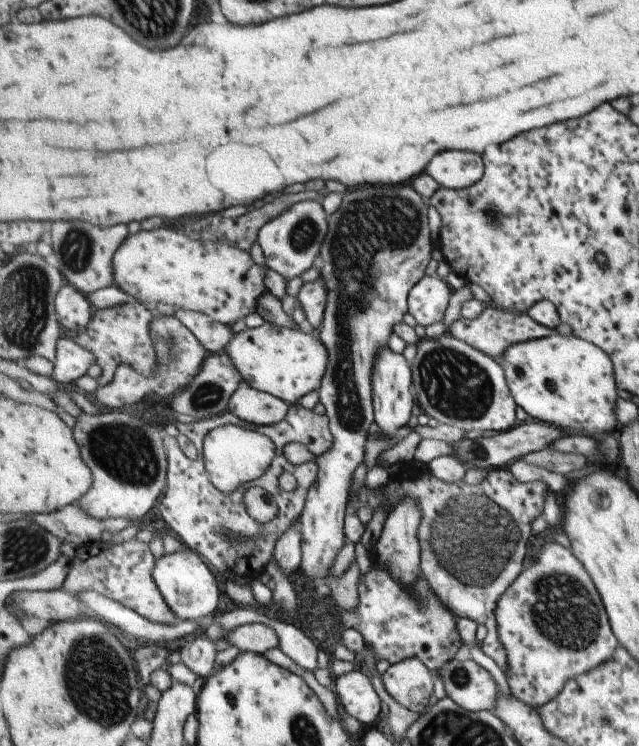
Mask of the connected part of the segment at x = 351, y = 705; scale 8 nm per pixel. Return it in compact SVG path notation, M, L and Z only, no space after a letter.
M354 670L333 680L331 687L342 712L353 716L365 729L377 727L381 718L383 699L377 692L372 678L365 672Z

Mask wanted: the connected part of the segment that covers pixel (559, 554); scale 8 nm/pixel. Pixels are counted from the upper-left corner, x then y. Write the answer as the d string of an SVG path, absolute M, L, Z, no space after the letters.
M547 542L533 562L500 598L496 617L501 644L508 651L509 670L504 674L511 694L529 706L539 707L557 698L571 678L611 660L619 640L611 632L593 578L569 548Z

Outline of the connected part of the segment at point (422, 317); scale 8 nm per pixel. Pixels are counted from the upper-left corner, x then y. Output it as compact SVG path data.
M437 275L425 276L409 294L410 313L417 319L418 324L424 327L441 322L447 314L453 292L443 278Z

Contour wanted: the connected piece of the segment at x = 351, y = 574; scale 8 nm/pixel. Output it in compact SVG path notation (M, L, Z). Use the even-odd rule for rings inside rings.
M354 562L345 571L343 576L329 576L323 578L323 584L330 588L330 596L334 604L340 610L355 610L359 604L358 600L359 569Z

